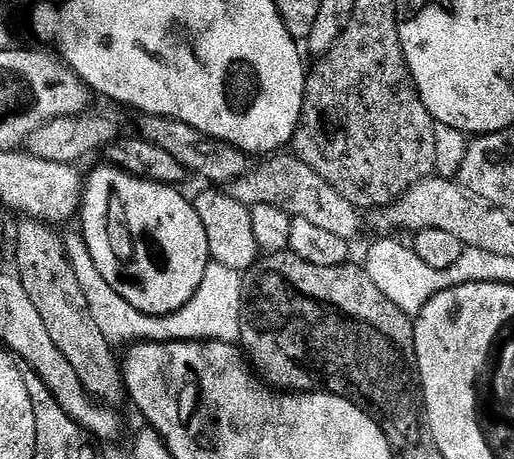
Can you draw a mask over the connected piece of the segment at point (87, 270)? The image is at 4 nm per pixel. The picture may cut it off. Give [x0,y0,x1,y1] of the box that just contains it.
[64,231,243,346]

